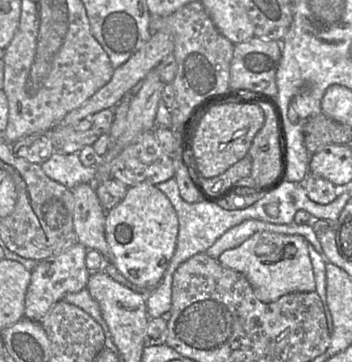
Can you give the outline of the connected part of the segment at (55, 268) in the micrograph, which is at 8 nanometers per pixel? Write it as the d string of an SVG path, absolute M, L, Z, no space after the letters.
M77 242L66 251L41 260L31 271L25 303L24 317L40 323L49 310L69 293L77 293L86 288L90 272L85 265L87 248Z

